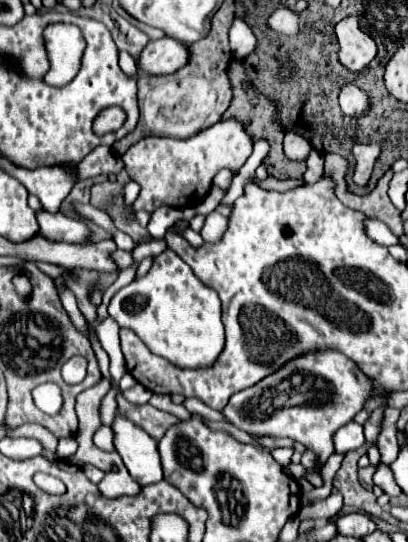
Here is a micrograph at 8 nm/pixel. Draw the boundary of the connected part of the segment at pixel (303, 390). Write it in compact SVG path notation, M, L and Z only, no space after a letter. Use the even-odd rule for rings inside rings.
M320 350L306 352L290 362L286 362L280 370L262 378L256 386L250 386L238 394L234 394L224 408L224 416L228 422L238 426L240 430L256 436L286 436L292 438L306 448L314 450L320 464L334 454L334 434L346 422L354 418L364 406L364 402L372 396L374 386L372 380L360 372L360 368L350 362L338 350ZM282 382L290 382L282 386ZM282 396L292 398L298 396L300 402L292 406L282 406Z

